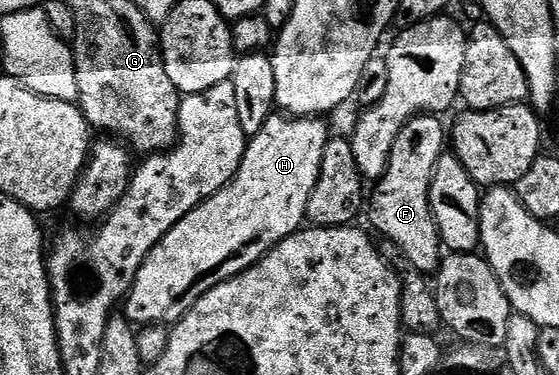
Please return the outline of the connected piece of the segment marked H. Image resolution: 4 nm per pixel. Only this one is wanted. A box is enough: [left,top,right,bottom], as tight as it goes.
[125,114,329,326]

